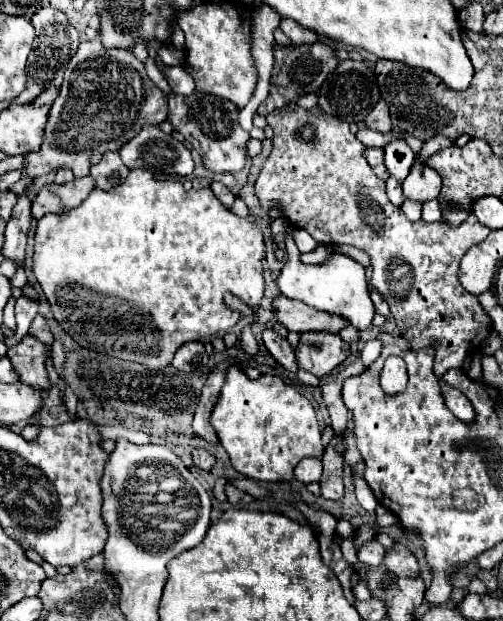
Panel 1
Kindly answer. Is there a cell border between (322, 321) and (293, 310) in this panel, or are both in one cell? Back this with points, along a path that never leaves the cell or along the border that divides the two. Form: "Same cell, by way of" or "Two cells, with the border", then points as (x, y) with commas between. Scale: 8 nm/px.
Same cell, by way of (307, 321)

